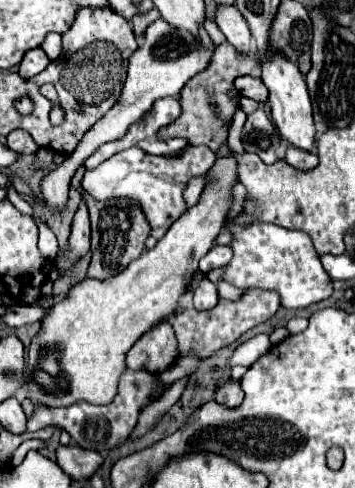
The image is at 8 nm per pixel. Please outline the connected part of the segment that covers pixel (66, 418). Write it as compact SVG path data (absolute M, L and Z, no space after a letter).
M125 369L121 375L119 391L109 405L95 407L95 405L89 405L87 401L79 401L79 403L73 403L67 407L57 408L41 405L34 409L32 417L27 420L27 431L34 432L46 426L54 426L67 431L81 449L93 449L97 453L111 451L129 439L129 433L133 431L133 427L137 423L139 409L141 409L141 405L145 405L149 401L147 397L151 395L151 391L157 389L155 385L159 385L157 375L147 373L147 371Z

